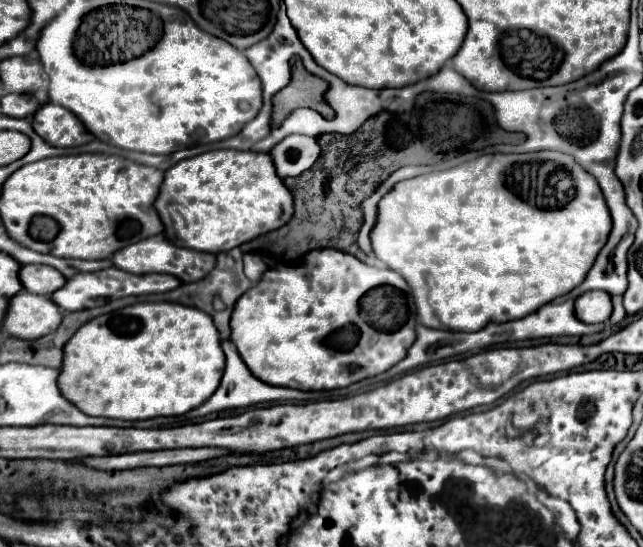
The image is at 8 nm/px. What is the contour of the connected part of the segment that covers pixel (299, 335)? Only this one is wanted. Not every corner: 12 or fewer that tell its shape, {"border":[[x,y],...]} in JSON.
{"border":[[338,249],[274,265],[232,343],[264,383],[330,391],[416,341],[392,269]]}

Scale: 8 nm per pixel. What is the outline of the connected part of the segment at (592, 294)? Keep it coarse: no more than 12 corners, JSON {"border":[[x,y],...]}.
{"border":[[588,291],[576,301],[584,323],[604,323],[612,301],[604,291]]}

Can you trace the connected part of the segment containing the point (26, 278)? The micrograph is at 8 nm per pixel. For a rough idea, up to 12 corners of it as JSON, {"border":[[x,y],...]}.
{"border":[[22,265],[26,291],[52,295],[64,275],[48,265]]}

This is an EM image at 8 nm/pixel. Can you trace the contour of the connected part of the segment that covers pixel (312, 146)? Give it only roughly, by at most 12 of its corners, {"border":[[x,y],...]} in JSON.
{"border":[[290,135],[270,151],[284,179],[310,169],[320,155],[316,139]]}

